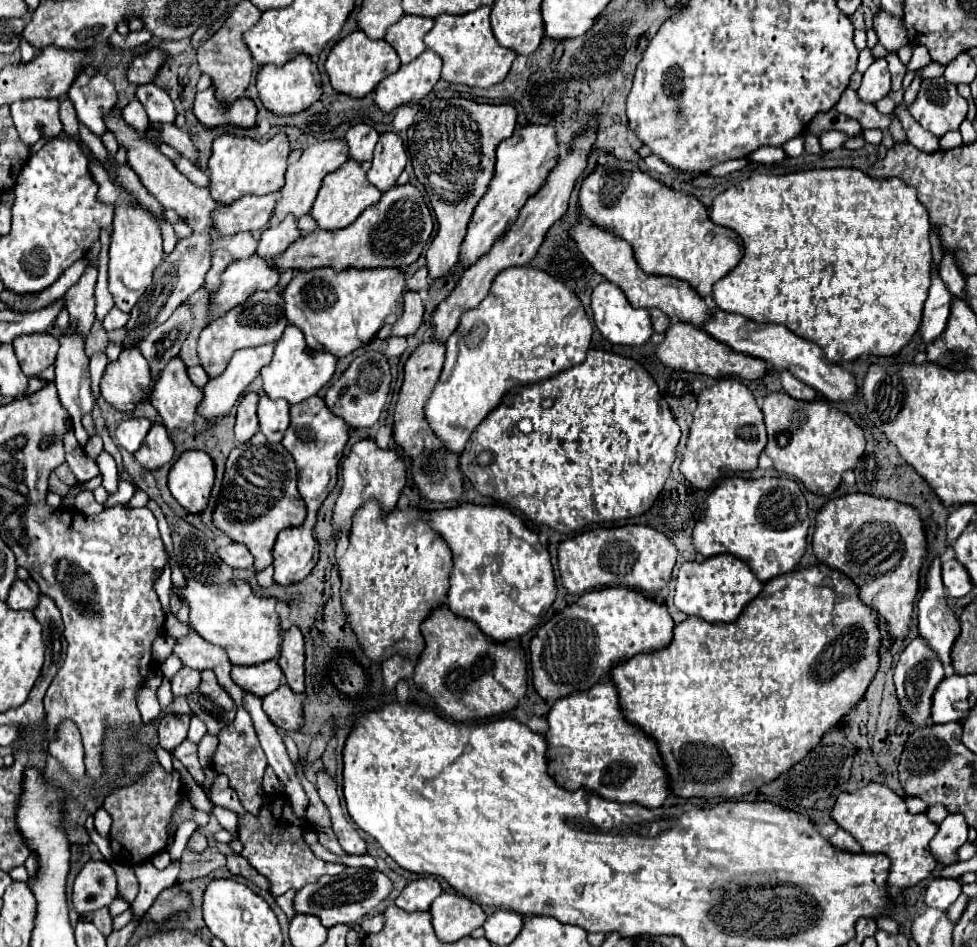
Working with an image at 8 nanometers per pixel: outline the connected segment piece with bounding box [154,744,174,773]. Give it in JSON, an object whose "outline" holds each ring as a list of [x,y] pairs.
{"outline":[[[159,744],[154,747],[154,751],[156,751],[156,756],[158,757],[159,763],[168,773],[172,773],[174,769],[171,753],[165,749],[162,749]]]}

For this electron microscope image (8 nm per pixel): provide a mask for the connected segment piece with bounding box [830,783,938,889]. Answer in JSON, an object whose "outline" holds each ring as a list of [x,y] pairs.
{"outline":[[[868,783],[856,793],[840,793],[830,815],[862,845],[864,853],[884,853],[890,857],[892,865],[888,885],[906,889],[932,875],[936,857],[930,853],[930,841],[936,835],[938,825],[932,823],[926,813],[910,813],[904,799],[890,787],[882,783]]]}

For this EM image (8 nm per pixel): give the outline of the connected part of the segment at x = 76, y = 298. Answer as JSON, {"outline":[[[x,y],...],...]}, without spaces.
{"outline":[[[88,267],[78,279],[78,283],[72,285],[72,289],[64,295],[70,321],[76,323],[74,329],[80,331],[82,339],[86,339],[94,323],[94,283],[96,283],[96,269]]]}

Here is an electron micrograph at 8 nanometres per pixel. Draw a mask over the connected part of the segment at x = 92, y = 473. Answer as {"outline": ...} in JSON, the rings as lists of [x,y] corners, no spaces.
{"outline":[[[68,429],[66,437],[64,437],[64,453],[66,453],[66,463],[78,481],[88,481],[100,473],[98,465],[86,457],[86,453],[84,453],[82,445],[76,441],[72,429]]]}

